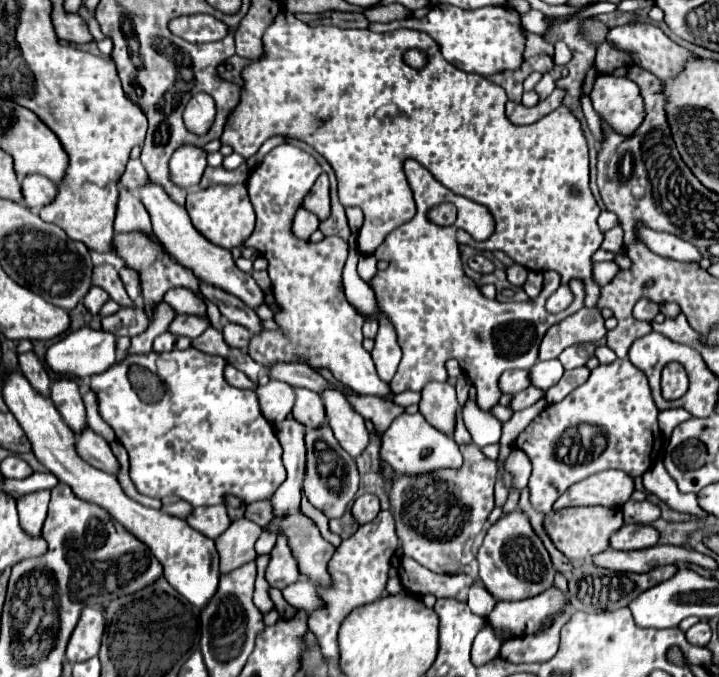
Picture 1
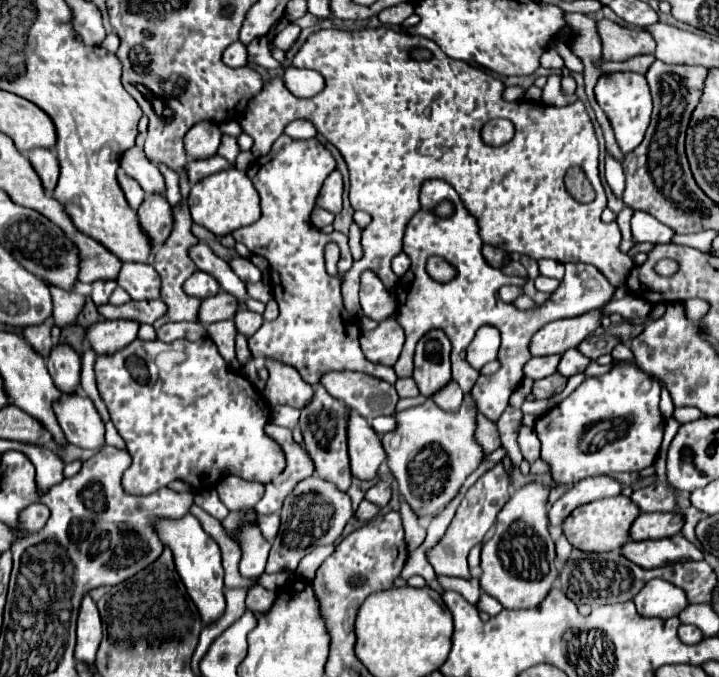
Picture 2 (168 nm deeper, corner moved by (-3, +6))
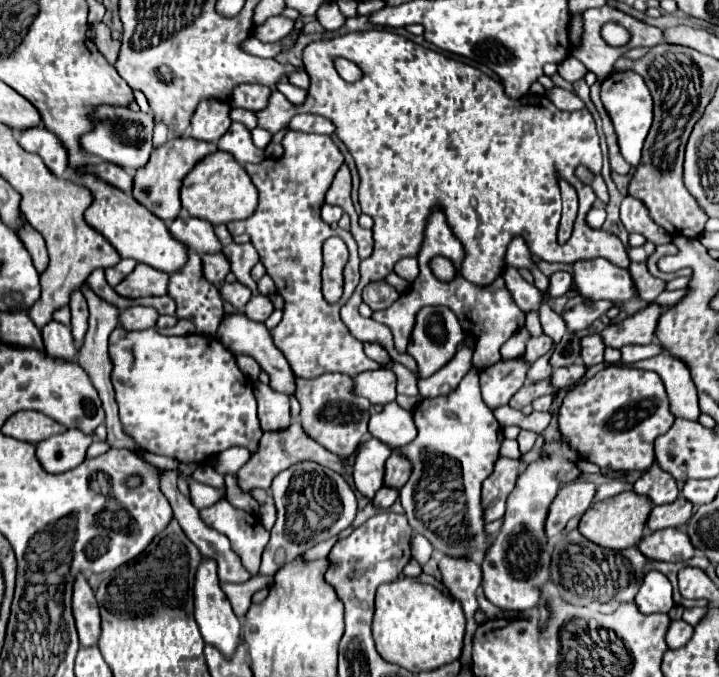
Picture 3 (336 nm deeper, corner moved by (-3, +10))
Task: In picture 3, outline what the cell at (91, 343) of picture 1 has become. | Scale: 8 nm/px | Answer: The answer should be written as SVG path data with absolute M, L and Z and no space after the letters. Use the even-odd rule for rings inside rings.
M132 306L120 312L120 328L124 328L126 332L132 330L146 330L146 328L154 328L158 314L152 308L144 308L144 306Z

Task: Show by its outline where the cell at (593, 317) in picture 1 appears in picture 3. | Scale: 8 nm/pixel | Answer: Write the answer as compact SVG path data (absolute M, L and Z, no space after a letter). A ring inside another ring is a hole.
M546 334L532 336L532 338L528 340L528 344L526 344L524 358L526 358L528 362L534 362L536 358L540 358L540 356L548 354L548 352L552 350L552 344L554 344L554 340L552 340L550 336L546 336Z

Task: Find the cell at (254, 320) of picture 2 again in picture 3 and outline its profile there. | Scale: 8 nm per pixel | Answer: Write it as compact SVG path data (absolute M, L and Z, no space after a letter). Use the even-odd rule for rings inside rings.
M252 296L250 302L244 306L244 314L254 322L264 322L272 314L274 306L266 296Z

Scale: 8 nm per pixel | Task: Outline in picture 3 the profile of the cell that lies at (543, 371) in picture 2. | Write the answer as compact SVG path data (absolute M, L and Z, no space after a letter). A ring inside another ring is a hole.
M566 332L564 338L556 344L552 356L550 356L550 366L556 370L556 368L562 368L562 366L570 366L570 364L576 364L580 360L580 340L576 338L574 332Z

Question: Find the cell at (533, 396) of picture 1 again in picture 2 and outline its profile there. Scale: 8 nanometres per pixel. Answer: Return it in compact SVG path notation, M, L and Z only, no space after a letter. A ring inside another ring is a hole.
M556 372L556 374L548 376L548 378L536 380L536 382L534 382L534 390L532 390L532 394L534 394L538 400L548 400L548 398L560 394L560 392L564 390L566 382L568 382L568 378L564 378L562 374Z

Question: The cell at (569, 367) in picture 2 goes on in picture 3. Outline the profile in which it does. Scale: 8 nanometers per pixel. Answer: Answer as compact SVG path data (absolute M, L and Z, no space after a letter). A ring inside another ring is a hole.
M598 334L586 336L580 340L580 358L584 362L584 366L596 366L600 362L604 362L604 344L600 342Z

